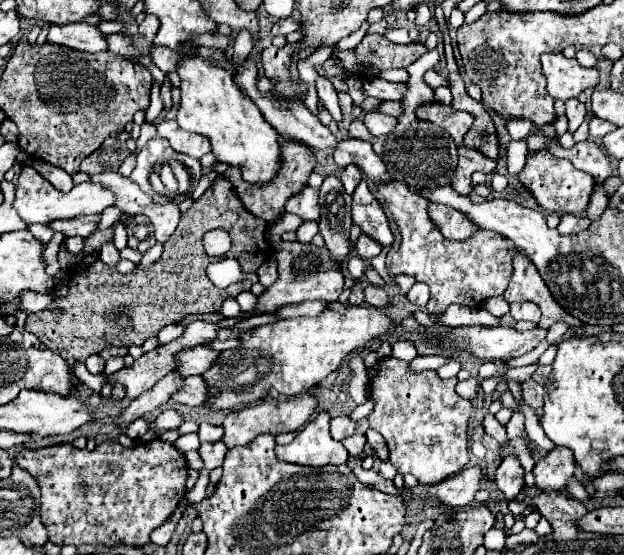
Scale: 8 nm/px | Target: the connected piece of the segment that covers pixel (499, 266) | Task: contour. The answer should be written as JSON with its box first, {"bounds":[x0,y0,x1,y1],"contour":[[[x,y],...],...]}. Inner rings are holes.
{"bounds":[378,181,518,315],"contour":[[[390,181],[388,185],[380,185],[378,193],[386,199],[392,217],[396,219],[400,233],[402,233],[402,245],[398,249],[396,255],[392,255],[392,273],[404,273],[414,277],[416,281],[424,281],[430,287],[430,301],[426,305],[426,313],[428,315],[442,315],[452,303],[458,305],[466,305],[470,309],[478,309],[486,299],[502,295],[510,283],[512,277],[512,253],[518,253],[516,245],[512,245],[512,241],[508,241],[506,237],[502,237],[496,231],[488,231],[488,229],[478,229],[470,239],[466,241],[450,241],[446,237],[442,237],[440,229],[436,227],[436,223],[430,219],[428,215],[428,207],[426,207],[426,199],[412,193],[404,183],[398,181]]]}

